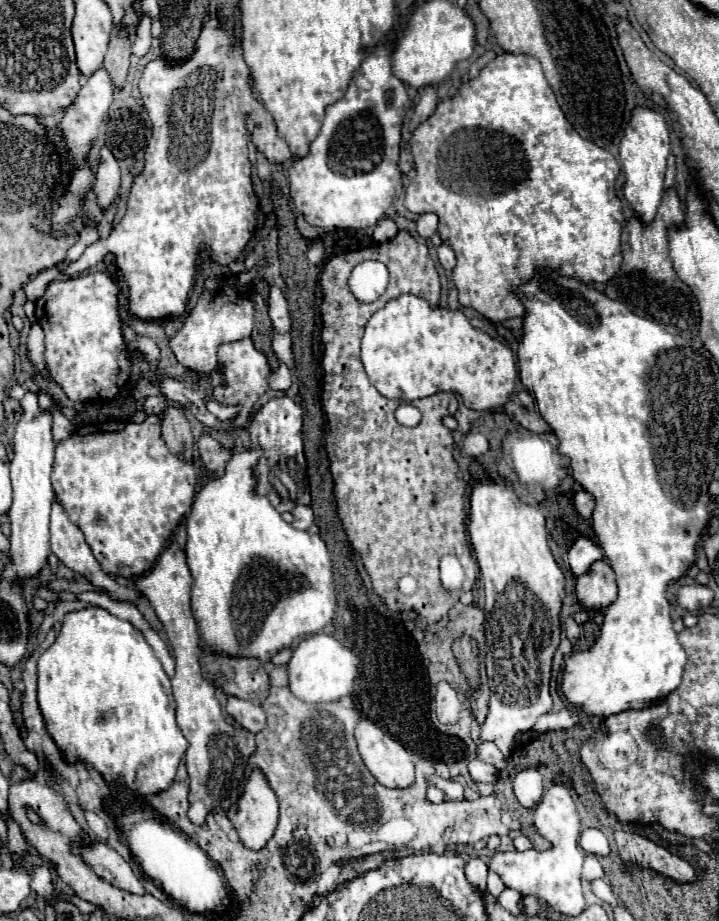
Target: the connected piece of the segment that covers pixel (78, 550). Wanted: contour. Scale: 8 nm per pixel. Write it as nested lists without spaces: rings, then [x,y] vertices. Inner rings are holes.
[[[54,504],[52,506],[52,520],[50,520],[50,542],[52,542],[52,552],[58,556],[58,560],[64,564],[64,566],[68,566],[70,570],[74,570],[74,572],[78,572],[78,574],[82,574],[86,580],[90,580],[96,588],[100,588],[102,592],[106,592],[112,600],[118,600],[118,602],[130,602],[130,604],[138,604],[138,600],[140,600],[140,592],[138,590],[134,590],[134,588],[126,588],[126,586],[120,586],[120,584],[116,584],[108,574],[104,574],[102,572],[102,568],[100,568],[100,564],[98,564],[98,560],[94,558],[94,554],[92,554],[92,550],[88,548],[88,544],[86,544],[86,540],[84,540],[84,534],[80,532],[80,528],[76,526],[76,524],[72,524],[70,520],[68,520],[68,516],[64,514],[64,510],[62,510],[62,506],[60,504]]]

